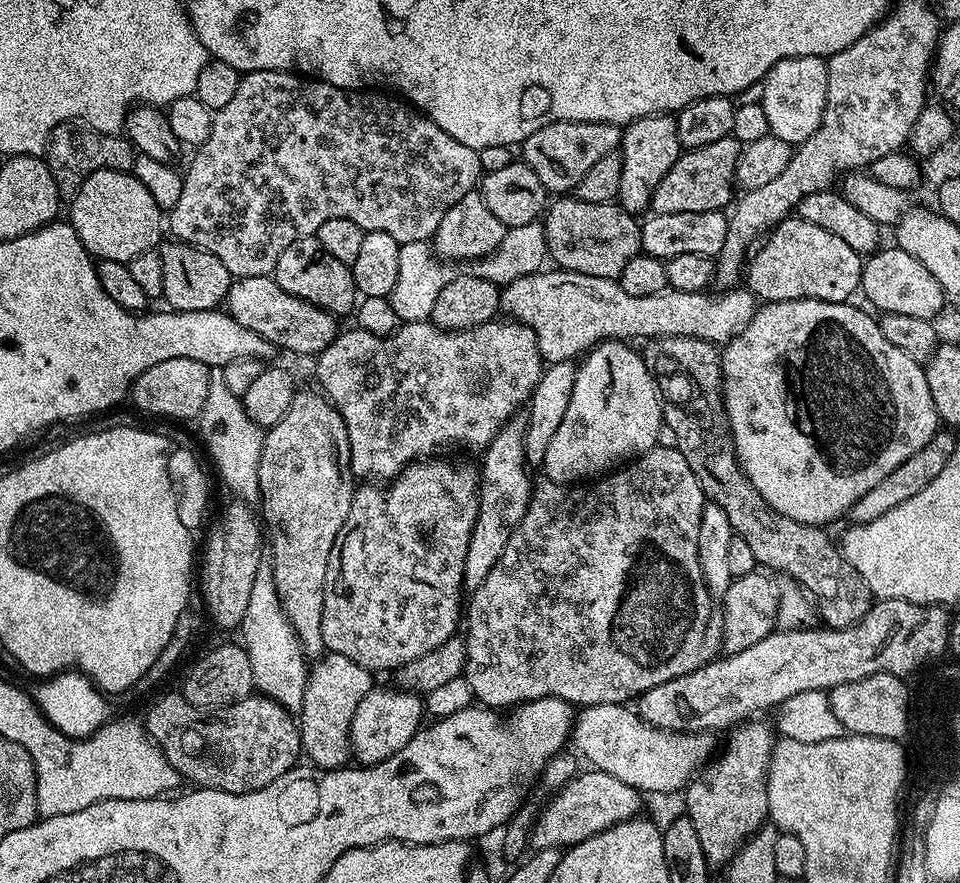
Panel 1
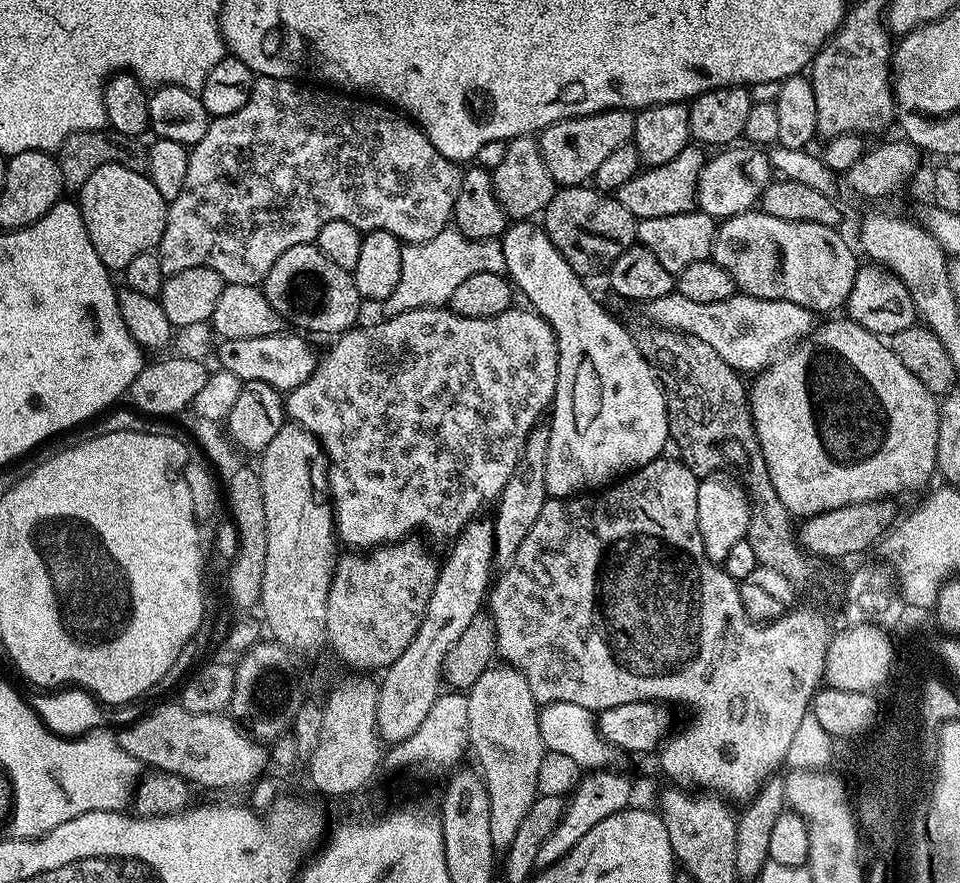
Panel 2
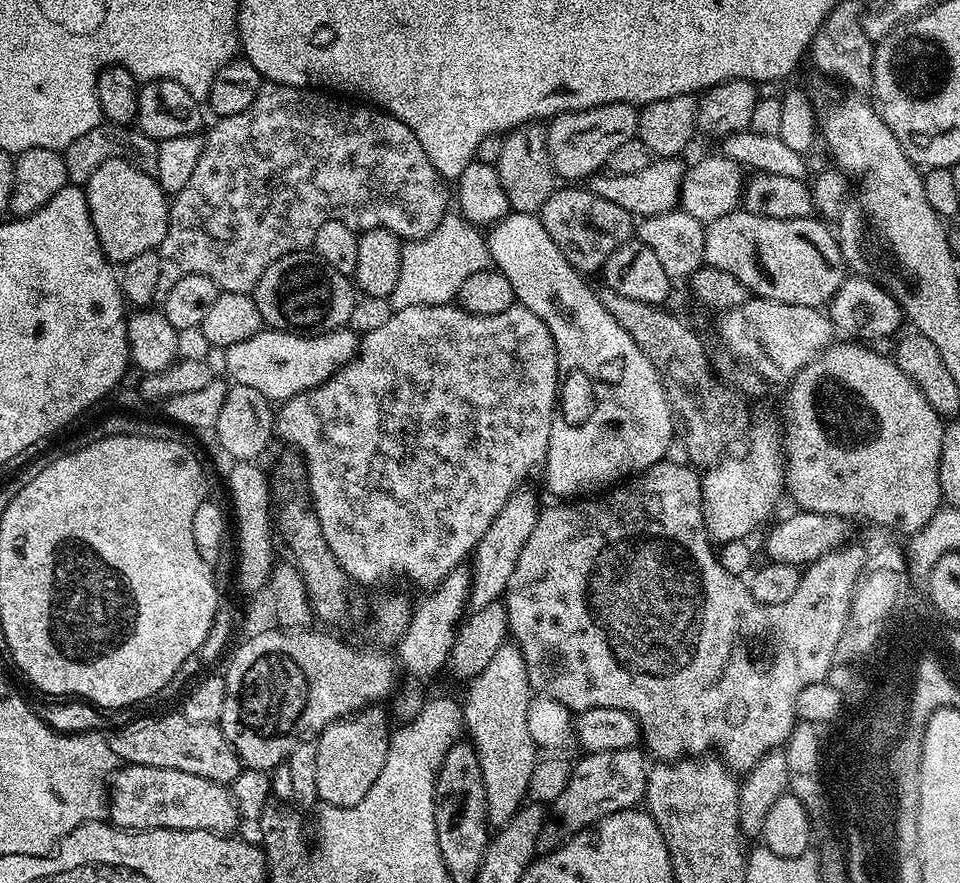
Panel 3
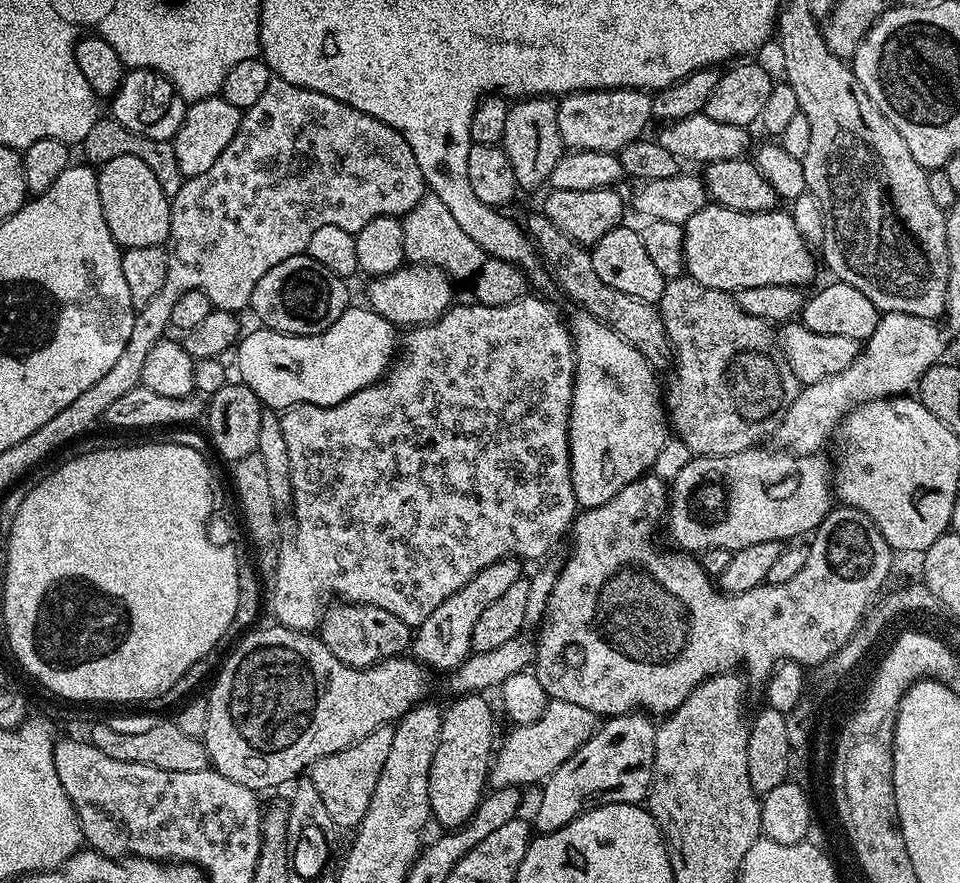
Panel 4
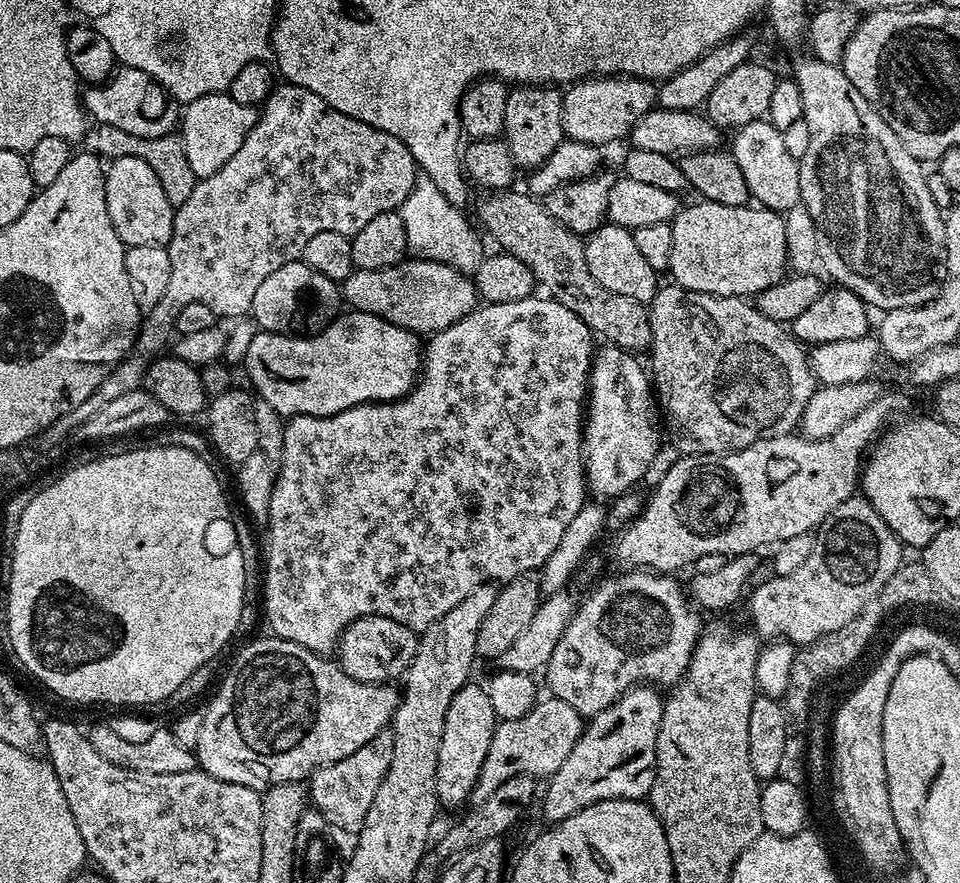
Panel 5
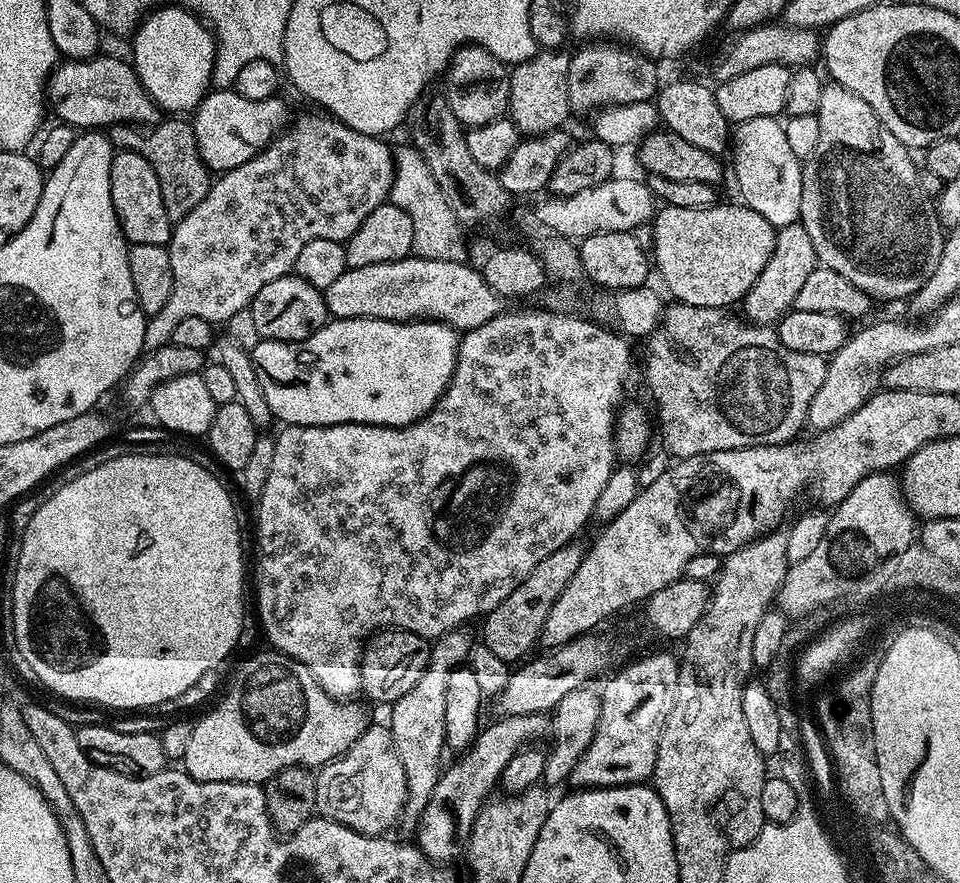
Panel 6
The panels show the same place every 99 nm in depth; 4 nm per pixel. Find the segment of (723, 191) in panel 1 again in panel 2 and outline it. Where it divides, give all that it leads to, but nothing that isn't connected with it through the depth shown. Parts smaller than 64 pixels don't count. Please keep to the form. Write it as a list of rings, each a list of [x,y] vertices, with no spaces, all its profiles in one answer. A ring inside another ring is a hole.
[[[689,146],[682,149],[674,158],[670,158],[670,162],[641,171],[614,193],[616,200],[622,202],[622,206],[626,206],[626,210],[630,210],[630,214],[636,217],[637,221],[697,211],[700,172],[703,171],[706,163],[704,152],[703,147]]]

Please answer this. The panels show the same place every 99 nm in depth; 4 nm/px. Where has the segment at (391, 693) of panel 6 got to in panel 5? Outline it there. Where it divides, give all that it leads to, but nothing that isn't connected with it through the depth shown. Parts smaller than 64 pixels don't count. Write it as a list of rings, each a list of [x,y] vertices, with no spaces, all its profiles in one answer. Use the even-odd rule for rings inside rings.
[[[363,616],[344,631],[338,645],[338,668],[363,684],[388,684],[405,675],[414,662],[420,636],[410,626],[394,622],[394,618]]]

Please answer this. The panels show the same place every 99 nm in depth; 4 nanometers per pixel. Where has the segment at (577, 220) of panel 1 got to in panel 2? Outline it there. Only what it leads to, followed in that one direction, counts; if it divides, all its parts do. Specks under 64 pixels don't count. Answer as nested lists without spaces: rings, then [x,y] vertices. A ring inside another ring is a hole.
[[[592,186],[561,187],[542,213],[544,233],[568,265],[581,274],[611,269],[612,263],[637,243],[637,223],[636,217],[616,200],[615,195],[598,192]]]

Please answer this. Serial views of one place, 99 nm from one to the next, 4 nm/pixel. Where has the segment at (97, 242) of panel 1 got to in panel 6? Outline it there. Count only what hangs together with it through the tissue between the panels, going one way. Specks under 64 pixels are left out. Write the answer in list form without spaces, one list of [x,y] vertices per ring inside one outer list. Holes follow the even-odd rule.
[[[120,150],[113,155],[110,166],[110,198],[114,202],[114,214],[118,218],[124,239],[129,245],[167,245],[174,224],[168,219],[168,211],[162,202],[162,186],[158,186],[154,166],[150,166],[150,162],[142,158],[142,154]]]

